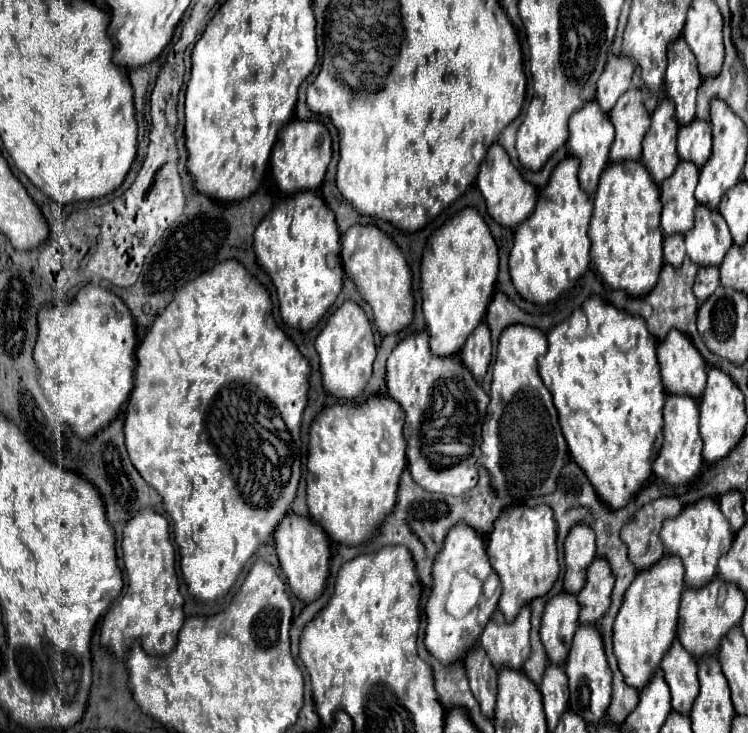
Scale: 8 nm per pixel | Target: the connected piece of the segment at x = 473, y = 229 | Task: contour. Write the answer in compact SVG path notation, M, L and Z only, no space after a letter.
M464 208L462 212L454 214L428 238L420 262L420 294L426 330L430 336L430 348L434 356L454 356L462 350L468 334L484 318L484 312L494 292L496 276L498 276L498 248L490 234L490 228L486 226L476 208Z

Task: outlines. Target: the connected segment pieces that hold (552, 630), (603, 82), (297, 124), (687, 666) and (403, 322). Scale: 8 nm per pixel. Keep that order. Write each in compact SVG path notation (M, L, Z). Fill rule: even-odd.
M562 592L550 598L544 606L540 638L552 664L564 664L572 646L572 636L578 628L578 600L574 594Z
M608 56L606 68L598 80L596 100L604 112L610 112L616 100L630 88L630 78L634 74L634 64L628 56Z
M294 118L278 134L278 140L270 154L270 168L278 188L284 192L316 190L322 184L330 158L332 158L332 142L328 128L316 120Z
M676 638L662 660L662 670L666 684L670 686L672 694L672 710L680 714L688 714L692 702L698 696L698 676L696 676L696 660L684 652L684 646Z
M352 226L342 238L342 266L370 304L380 334L394 334L412 322L412 274L392 238L374 226Z

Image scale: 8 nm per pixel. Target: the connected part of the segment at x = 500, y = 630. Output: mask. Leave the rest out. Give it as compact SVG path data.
M524 606L512 622L506 622L504 614L500 610L496 610L492 614L492 618L488 620L482 636L480 636L480 646L486 650L490 662L494 664L494 668L508 666L508 668L522 670L522 666L524 666L524 662L530 654L530 608Z

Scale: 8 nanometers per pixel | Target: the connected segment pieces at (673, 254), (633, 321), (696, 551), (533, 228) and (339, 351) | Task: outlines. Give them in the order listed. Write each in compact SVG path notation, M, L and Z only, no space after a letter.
M672 234L664 240L664 262L666 264L672 264L674 268L678 268L682 264L686 256L686 250L684 250L684 240L682 236L678 234Z
M590 296L590 304L582 304L564 322L548 332L548 352L540 356L538 368L544 386L552 392L560 428L574 462L584 468L600 500L612 510L624 508L640 486L652 476L652 462L662 446L662 408L666 390L660 380L656 360L656 338L648 332L644 320L616 310L600 296Z
M702 498L694 504L688 504L676 520L664 520L664 528L660 530L660 540L668 554L674 554L682 560L686 576L684 582L688 588L702 588L716 574L716 564L722 554L732 546L732 530L724 514L720 512L720 502L716 498Z
M566 156L552 170L548 184L540 190L532 216L528 220L524 220L524 224L520 224L514 230L514 246L510 252L508 268L510 268L510 276L512 276L516 290L528 302L546 304L546 302L556 300L562 292L570 290L578 282L578 278L588 270L588 264L590 264L588 228L590 228L590 220L592 220L592 202L586 196L586 192L580 188L578 170L580 170L580 164L578 164L576 156Z
M346 300L326 320L326 326L318 334L314 348L320 356L320 374L326 392L348 400L356 398L364 390L368 378L372 376L372 362L376 358L376 342L370 320L364 314L364 310L354 300Z

